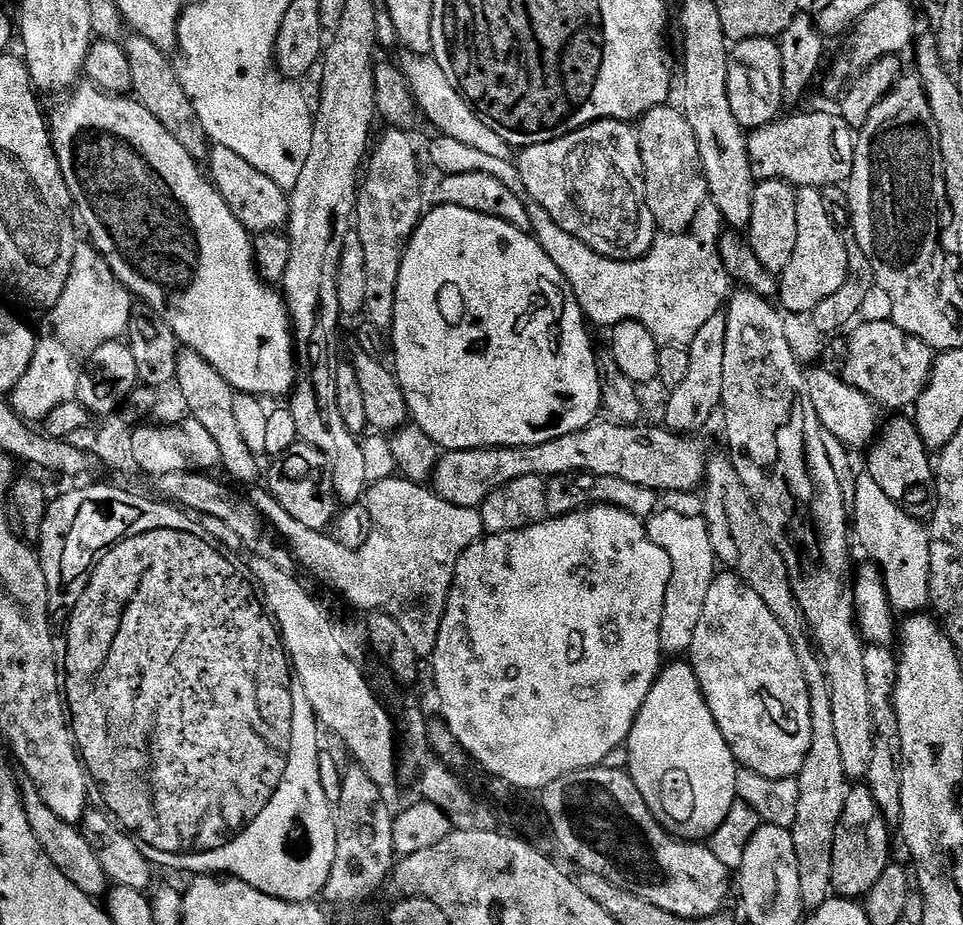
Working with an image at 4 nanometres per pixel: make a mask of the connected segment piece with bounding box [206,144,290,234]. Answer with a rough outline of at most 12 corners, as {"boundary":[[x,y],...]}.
{"boundary":[[230,146],[206,170],[249,233],[287,225],[290,196]]}

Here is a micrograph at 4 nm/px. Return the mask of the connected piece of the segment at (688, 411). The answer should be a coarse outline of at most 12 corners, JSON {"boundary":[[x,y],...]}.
{"boundary":[[725,311],[689,342],[688,364],[664,412],[694,434],[721,407]]}

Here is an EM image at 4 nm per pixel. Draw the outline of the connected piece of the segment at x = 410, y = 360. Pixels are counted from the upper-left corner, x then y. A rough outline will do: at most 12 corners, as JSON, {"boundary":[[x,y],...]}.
{"boundary":[[499,216],[409,238],[392,360],[440,450],[602,412],[562,270]]}

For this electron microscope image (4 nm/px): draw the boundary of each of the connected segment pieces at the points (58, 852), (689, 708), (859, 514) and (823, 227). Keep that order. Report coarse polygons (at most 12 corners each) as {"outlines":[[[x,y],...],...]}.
{"outlines":[[[32,780],[18,787],[50,862],[82,894],[109,891],[81,829],[46,807]],[[691,663],[660,669],[626,769],[662,827],[711,838],[736,755]],[[860,474],[855,539],[893,609],[930,604],[928,528]],[[815,188],[796,194],[785,313],[813,311],[847,282],[850,249]]]}

